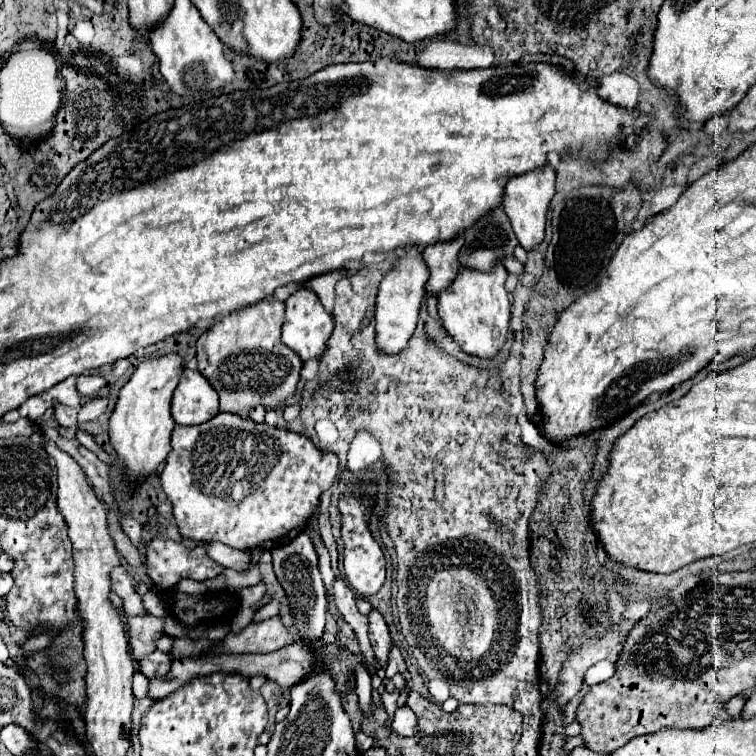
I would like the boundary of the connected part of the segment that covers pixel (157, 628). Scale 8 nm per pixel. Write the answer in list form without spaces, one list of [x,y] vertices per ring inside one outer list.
[[[152,614],[148,616],[125,615],[124,618],[132,654],[136,658],[150,654],[150,650],[154,650],[154,642],[162,636],[162,620]]]

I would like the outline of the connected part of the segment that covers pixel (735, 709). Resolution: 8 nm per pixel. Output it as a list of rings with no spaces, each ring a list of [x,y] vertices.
[[[738,695],[736,698],[732,698],[728,704],[724,704],[724,710],[728,710],[730,715],[738,716],[740,715],[740,710],[743,710],[743,707],[747,701],[747,697],[743,695]]]

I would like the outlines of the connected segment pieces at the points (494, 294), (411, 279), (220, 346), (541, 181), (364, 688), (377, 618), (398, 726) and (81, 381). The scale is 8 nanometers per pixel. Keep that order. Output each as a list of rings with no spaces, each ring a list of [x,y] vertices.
[[[496,262],[490,272],[462,268],[452,284],[438,294],[438,316],[448,334],[462,346],[464,352],[492,358],[504,346],[510,322],[510,300],[504,282],[506,268],[502,262]]]
[[[418,246],[406,248],[406,252],[394,262],[386,272],[378,288],[376,302],[376,342],[386,354],[398,354],[408,344],[408,338],[414,334],[418,322],[418,310],[424,298],[424,286],[428,280],[428,266],[418,256]]]
[[[262,300],[256,306],[232,312],[224,318],[220,318],[212,328],[208,328],[196,342],[196,358],[198,358],[198,370],[212,382],[214,390],[220,396],[220,412],[232,412],[240,416],[248,416],[252,406],[272,406],[280,408],[284,398],[294,394],[302,360],[296,352],[292,352],[282,340],[280,340],[280,328],[284,322],[284,302],[280,300]]]
[[[546,164],[544,168],[530,170],[526,174],[512,176],[504,188],[504,210],[512,222],[514,234],[524,250],[532,250],[544,238],[544,224],[546,224],[546,210],[554,196],[554,168]]]
[[[358,665],[356,668],[356,694],[359,698],[359,706],[365,715],[371,714],[370,704],[372,702],[371,679],[364,666]]]
[[[372,608],[370,614],[368,614],[368,638],[370,638],[370,644],[372,644],[372,650],[378,658],[378,662],[388,662],[388,652],[390,652],[390,632],[388,632],[388,626],[382,618],[382,614]]]
[[[402,706],[394,714],[392,728],[400,736],[414,736],[418,732],[418,718],[416,718],[416,714],[408,706]]]
[[[86,374],[86,376],[78,376],[78,380],[76,380],[76,388],[78,388],[78,392],[84,394],[84,396],[88,396],[88,398],[92,398],[92,396],[98,394],[100,384],[106,384],[104,378],[100,378],[100,376],[90,376],[90,374]]]

